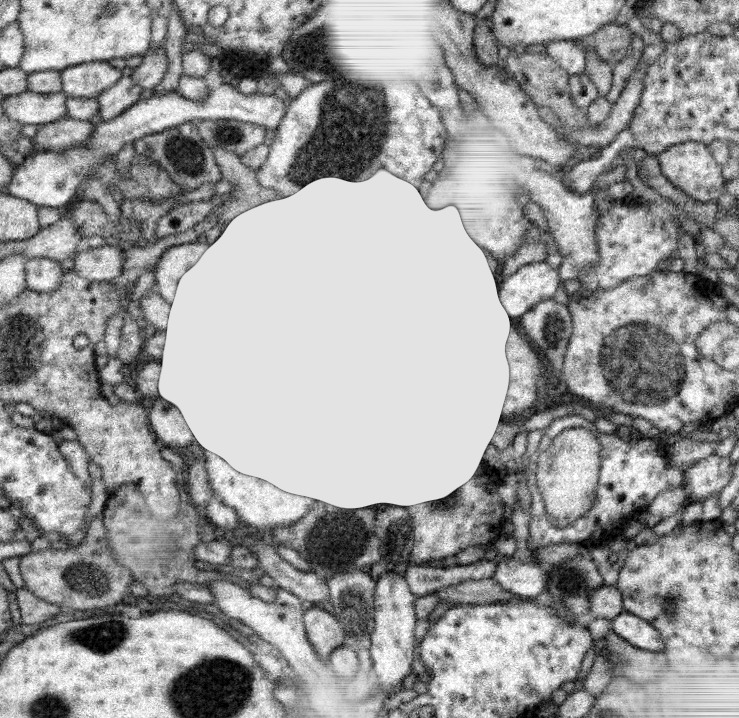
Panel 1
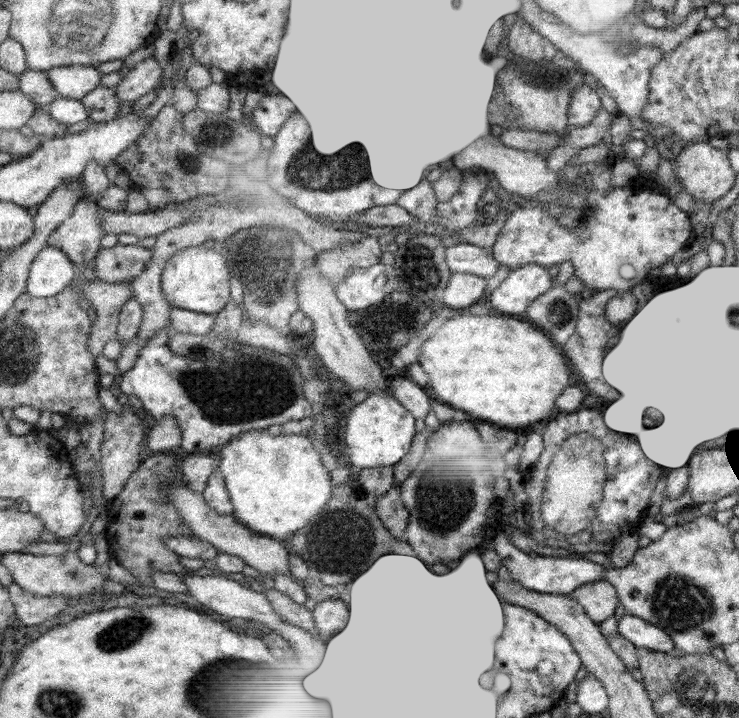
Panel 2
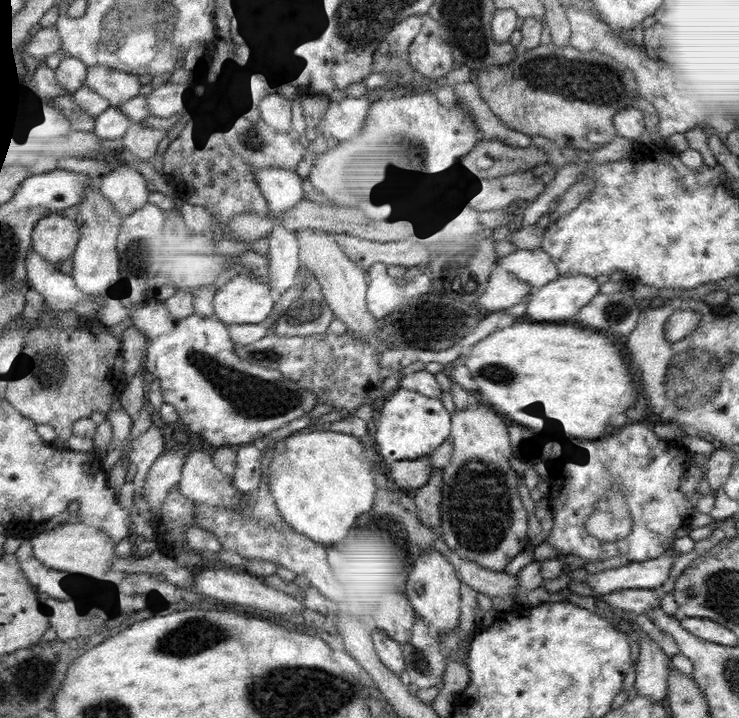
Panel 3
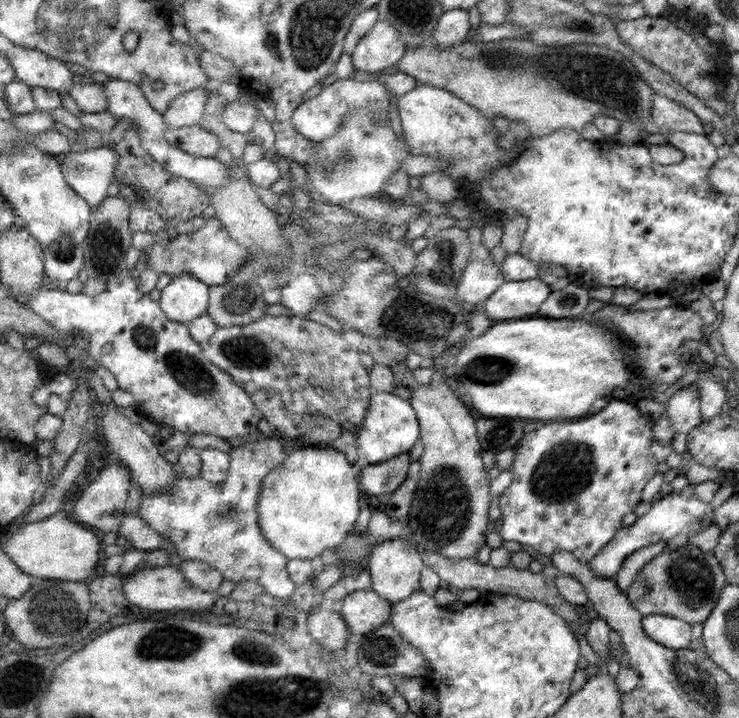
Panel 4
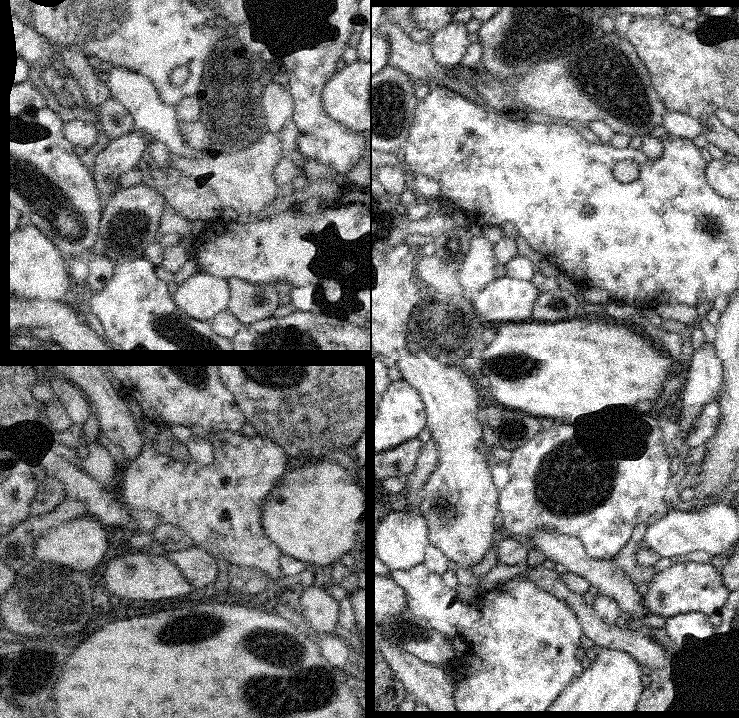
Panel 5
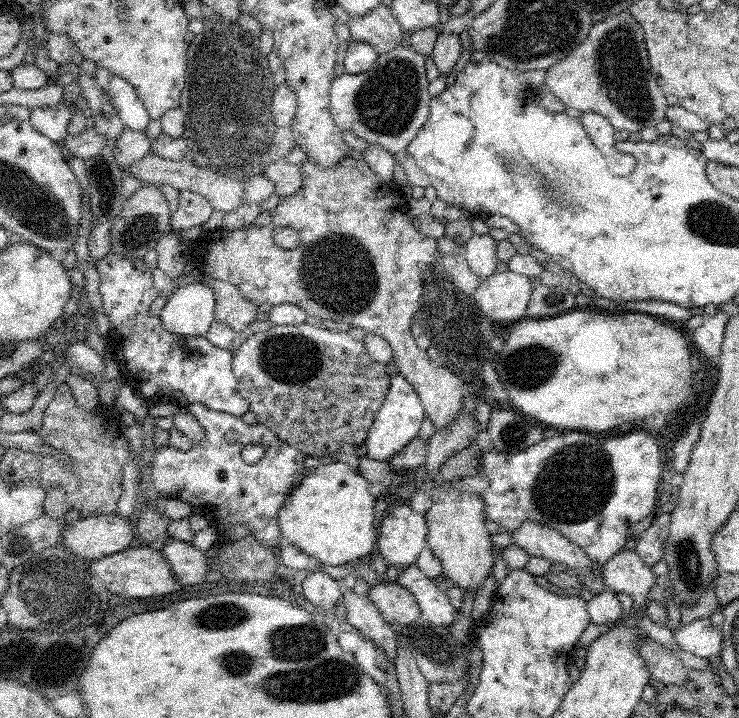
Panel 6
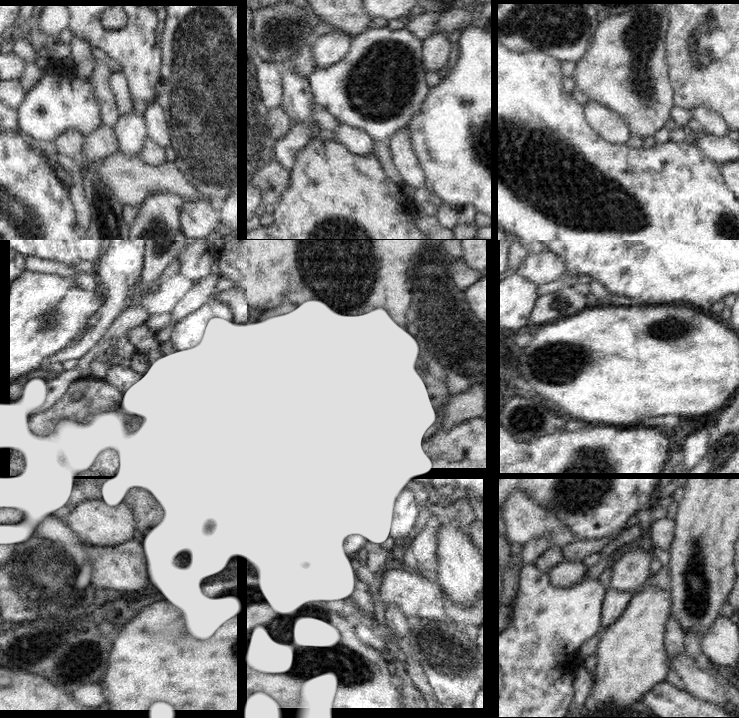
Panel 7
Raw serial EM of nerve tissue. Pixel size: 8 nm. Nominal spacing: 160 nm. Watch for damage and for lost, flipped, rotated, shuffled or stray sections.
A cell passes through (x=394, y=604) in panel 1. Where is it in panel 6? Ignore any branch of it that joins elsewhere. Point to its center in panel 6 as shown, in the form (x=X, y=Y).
(x=401, y=535)

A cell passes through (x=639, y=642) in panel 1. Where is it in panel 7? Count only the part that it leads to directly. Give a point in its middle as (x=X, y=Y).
(x=722, y=645)

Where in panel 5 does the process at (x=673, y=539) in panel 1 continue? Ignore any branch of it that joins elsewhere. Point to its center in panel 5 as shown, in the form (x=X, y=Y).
(x=691, y=587)

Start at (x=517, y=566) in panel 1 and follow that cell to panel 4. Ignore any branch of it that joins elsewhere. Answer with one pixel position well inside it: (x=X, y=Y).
(x=673, y=513)

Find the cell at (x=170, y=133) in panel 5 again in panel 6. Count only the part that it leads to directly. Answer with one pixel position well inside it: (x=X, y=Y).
(x=129, y=107)

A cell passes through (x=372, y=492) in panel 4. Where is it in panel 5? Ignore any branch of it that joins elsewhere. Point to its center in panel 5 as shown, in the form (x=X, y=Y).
(x=399, y=462)

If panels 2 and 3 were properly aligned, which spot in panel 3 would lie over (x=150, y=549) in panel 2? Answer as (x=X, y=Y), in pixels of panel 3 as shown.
(x=189, y=554)

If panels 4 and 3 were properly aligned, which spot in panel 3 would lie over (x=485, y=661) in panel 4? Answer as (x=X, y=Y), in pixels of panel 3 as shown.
(x=529, y=670)

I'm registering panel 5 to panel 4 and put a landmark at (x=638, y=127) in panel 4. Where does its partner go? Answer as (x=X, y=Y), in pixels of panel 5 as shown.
(x=632, y=128)

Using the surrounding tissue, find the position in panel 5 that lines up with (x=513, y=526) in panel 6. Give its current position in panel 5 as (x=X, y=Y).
(x=518, y=519)

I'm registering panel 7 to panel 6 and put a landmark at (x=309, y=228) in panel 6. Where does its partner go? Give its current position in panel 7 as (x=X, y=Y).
(x=308, y=226)

